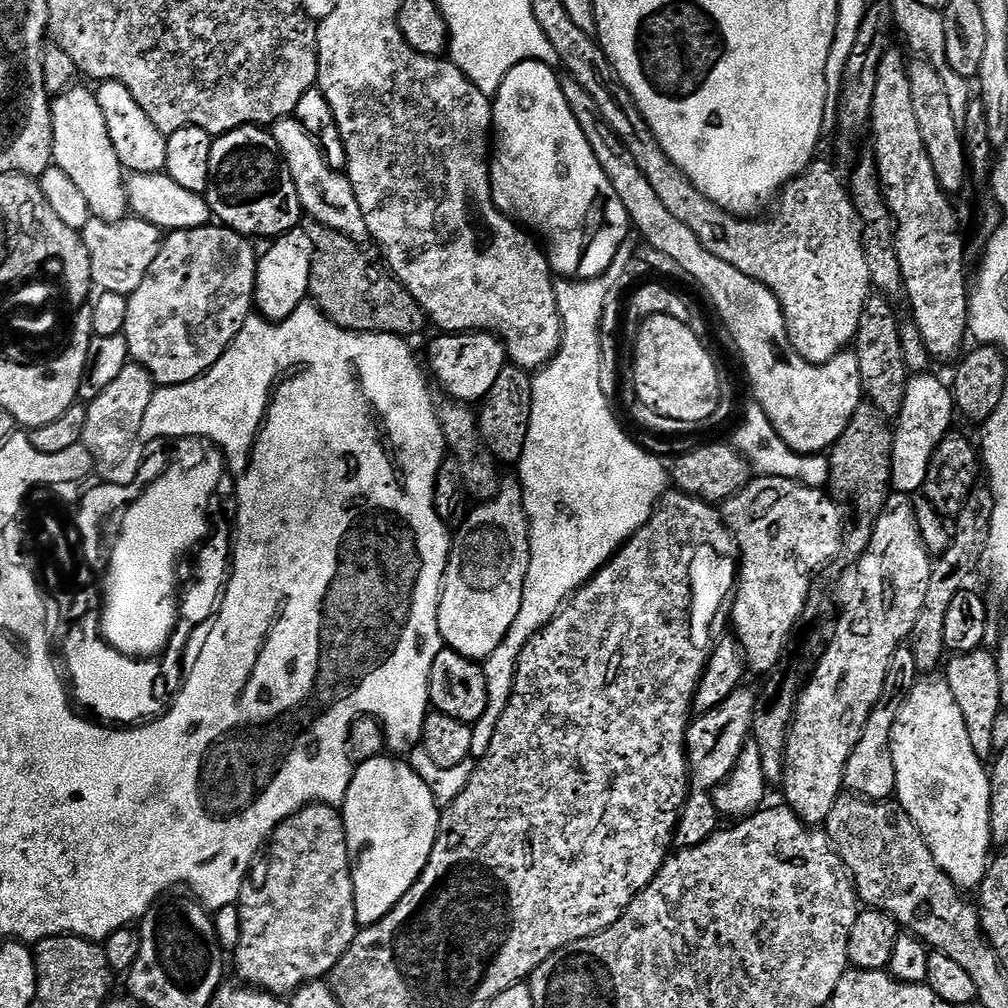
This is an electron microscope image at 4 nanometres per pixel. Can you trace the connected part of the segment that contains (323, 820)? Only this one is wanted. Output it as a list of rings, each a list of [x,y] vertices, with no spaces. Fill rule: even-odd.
[[[308,804],[298,810],[272,832],[263,860],[254,868],[256,884],[245,883],[238,901],[242,934],[234,953],[236,972],[245,985],[273,994],[291,994],[312,980],[327,977],[358,931],[352,859],[348,857],[341,809],[331,804]]]

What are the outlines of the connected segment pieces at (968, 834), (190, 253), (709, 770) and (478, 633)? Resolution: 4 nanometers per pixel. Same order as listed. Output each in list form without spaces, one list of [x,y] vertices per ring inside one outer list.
[[[924,678],[916,683],[912,693],[894,718],[894,730],[890,734],[890,750],[894,758],[896,775],[895,799],[922,834],[934,862],[961,890],[979,889],[990,867],[988,851],[994,848],[990,834],[990,790],[992,782],[985,761],[974,754],[970,746],[970,734],[966,734],[966,718],[954,702],[947,679]]]
[[[205,226],[202,228],[191,228],[190,230],[168,232],[163,237],[158,250],[158,258],[154,258],[154,264],[150,266],[142,286],[138,286],[138,290],[134,290],[132,295],[128,297],[128,313],[126,314],[126,326],[123,330],[124,337],[128,339],[128,355],[135,363],[140,364],[141,367],[148,371],[157,385],[166,388],[175,384],[185,384],[194,378],[198,378],[203,372],[208,372],[210,366],[214,366],[214,362],[218,362],[218,358],[222,358],[222,354],[230,346],[230,342],[236,337],[238,330],[242,330],[242,326],[254,312],[257,253],[252,253],[252,248],[248,245],[251,243],[241,236],[239,232],[235,232],[233,228],[212,227]]]
[[[741,686],[734,694],[730,694],[730,698],[726,698],[726,702],[722,702],[714,710],[699,713],[689,723],[686,747],[690,787],[688,799],[684,801],[684,808],[680,811],[676,823],[674,844],[677,849],[705,844],[721,827],[722,815],[712,801],[712,791],[735,770],[739,754],[752,734],[752,719],[756,713],[757,699],[755,691],[751,692],[748,686]]]
[[[505,479],[496,495],[469,511],[452,536],[438,606],[438,630],[445,645],[477,662],[494,654],[520,613],[529,566],[530,538],[524,491],[515,479]]]

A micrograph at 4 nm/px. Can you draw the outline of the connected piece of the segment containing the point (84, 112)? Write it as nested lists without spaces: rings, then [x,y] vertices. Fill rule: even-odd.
[[[73,86],[59,93],[51,101],[52,105],[52,158],[55,167],[66,170],[70,174],[78,191],[86,197],[86,206],[90,206],[93,217],[102,222],[118,222],[129,215],[128,189],[126,173],[118,162],[118,154],[114,154],[114,142],[110,142],[110,130],[106,130],[106,117],[102,115],[102,106],[98,106],[98,98],[90,87]]]

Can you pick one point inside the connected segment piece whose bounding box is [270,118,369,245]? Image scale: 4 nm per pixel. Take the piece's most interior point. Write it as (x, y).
(326, 196)

